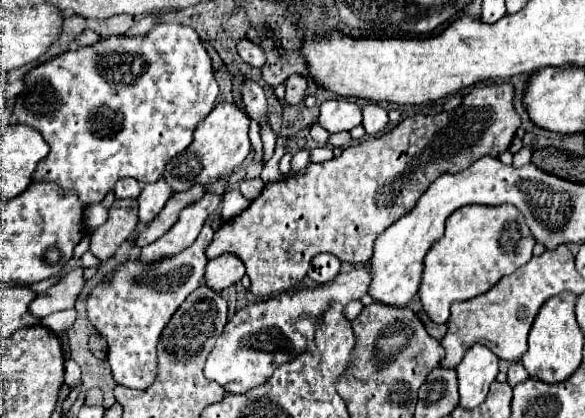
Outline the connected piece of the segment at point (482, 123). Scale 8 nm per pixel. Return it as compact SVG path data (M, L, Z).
M513 84L475 88L465 94L463 104L453 112L441 112L437 116L409 116L389 132L345 148L339 158L331 158L321 164L311 162L295 178L267 184L243 214L235 216L215 232L213 242L207 246L207 258L217 258L225 252L237 254L247 268L251 292L257 298L295 290L295 286L307 276L313 256L321 252L335 254L341 262L367 264L373 254L375 238L391 226L391 222L407 214L435 178L447 172L457 174L475 160L483 156L499 156L509 148L517 128L521 126L521 118L513 104L513 92Z

